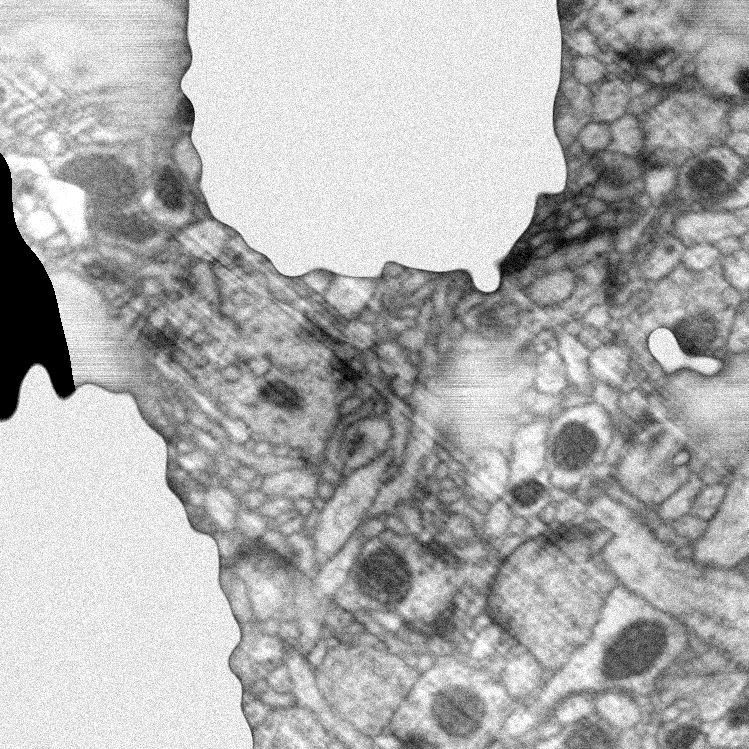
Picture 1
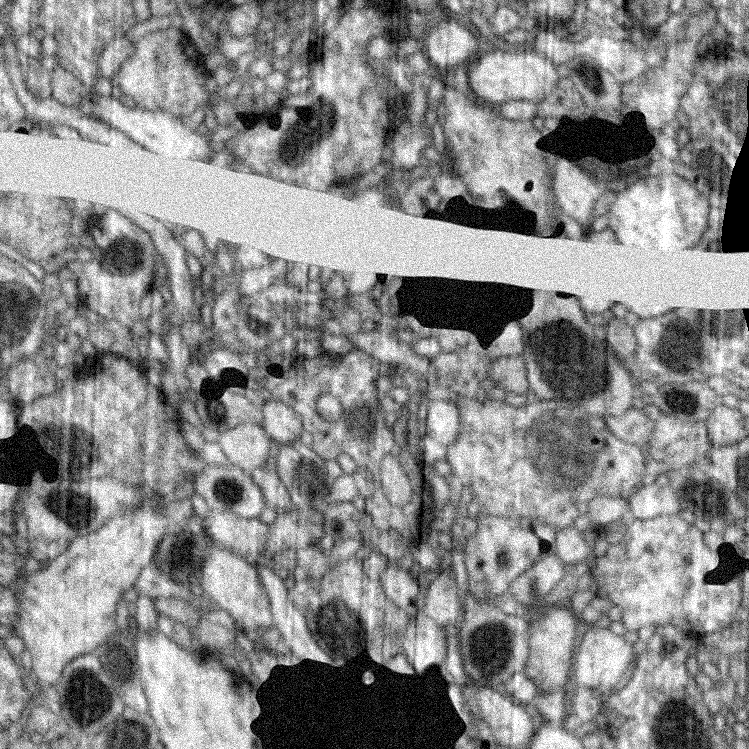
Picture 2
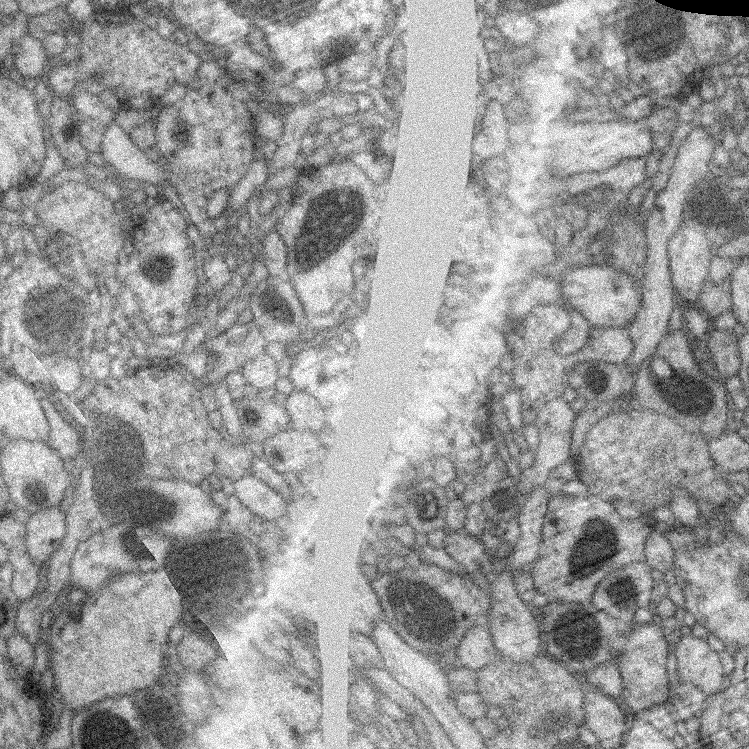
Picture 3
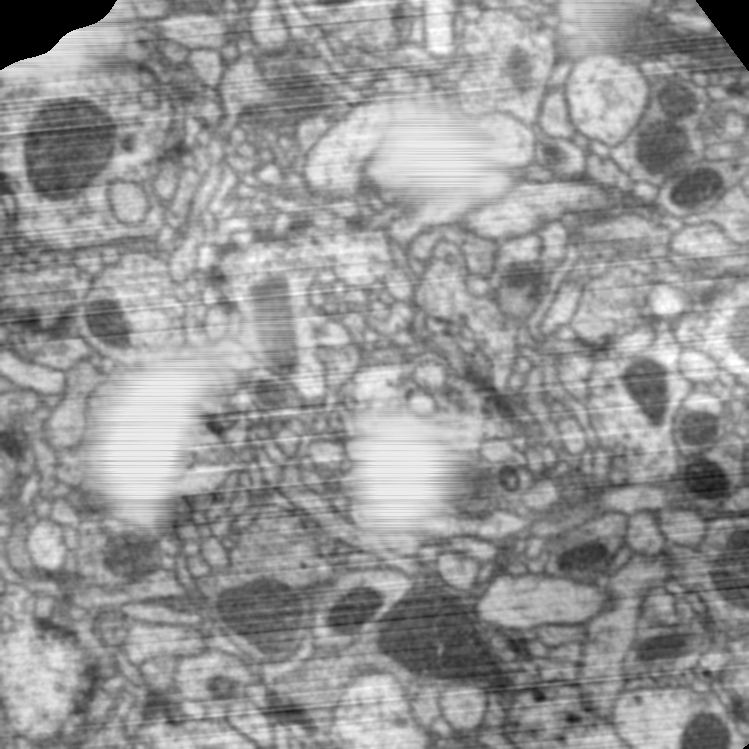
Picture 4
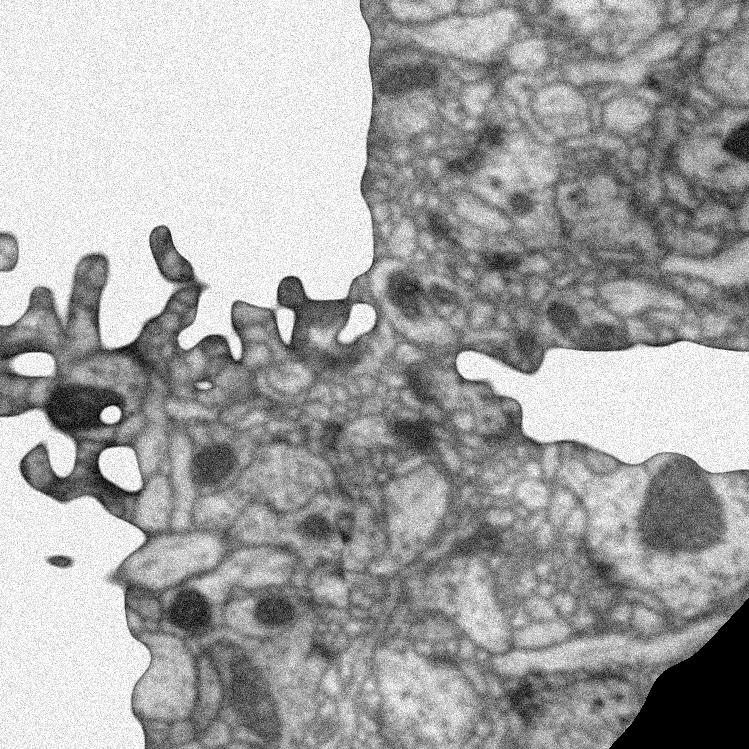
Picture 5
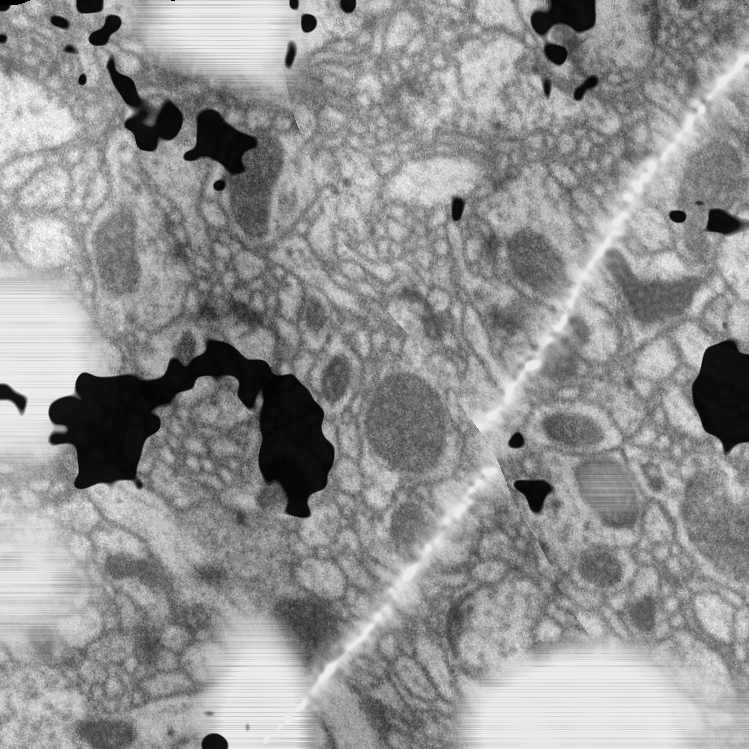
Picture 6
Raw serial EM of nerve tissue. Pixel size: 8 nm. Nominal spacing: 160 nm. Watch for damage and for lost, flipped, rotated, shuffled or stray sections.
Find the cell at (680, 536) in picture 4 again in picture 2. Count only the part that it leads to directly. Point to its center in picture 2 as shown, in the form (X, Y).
(424, 645)

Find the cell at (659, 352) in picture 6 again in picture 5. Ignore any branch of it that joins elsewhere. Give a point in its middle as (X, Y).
(151, 514)

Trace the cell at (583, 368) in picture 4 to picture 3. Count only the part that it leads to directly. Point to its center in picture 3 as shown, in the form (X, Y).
(523, 555)

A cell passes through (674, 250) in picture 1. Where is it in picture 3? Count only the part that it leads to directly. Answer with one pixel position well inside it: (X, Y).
(467, 550)

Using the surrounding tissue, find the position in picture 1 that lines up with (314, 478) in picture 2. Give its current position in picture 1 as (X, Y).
(558, 360)

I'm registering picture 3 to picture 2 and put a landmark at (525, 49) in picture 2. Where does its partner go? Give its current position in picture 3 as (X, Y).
(641, 112)

